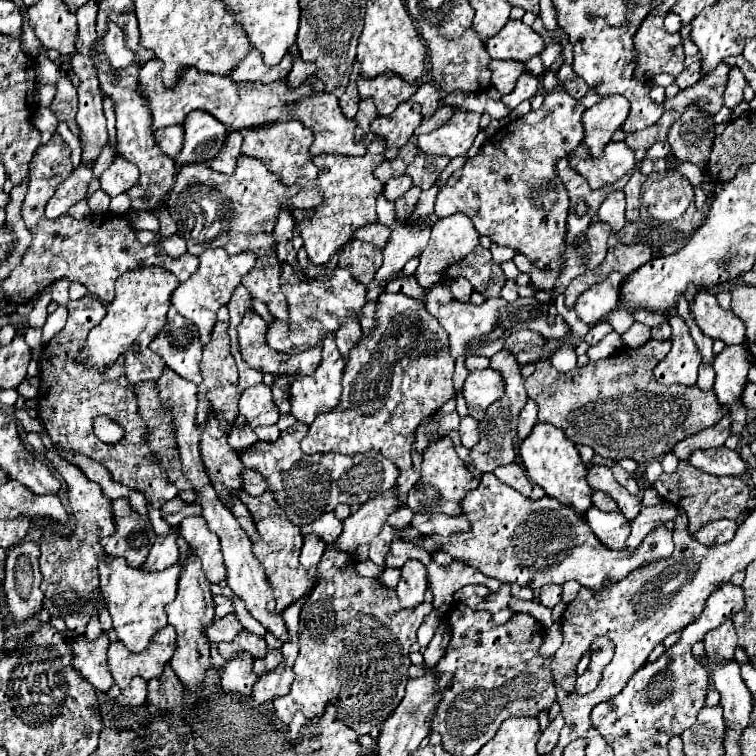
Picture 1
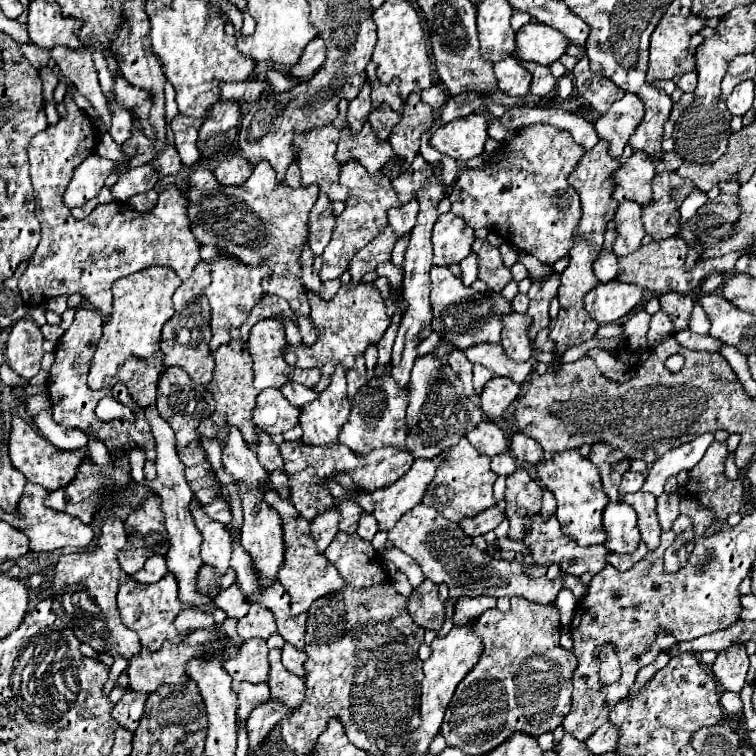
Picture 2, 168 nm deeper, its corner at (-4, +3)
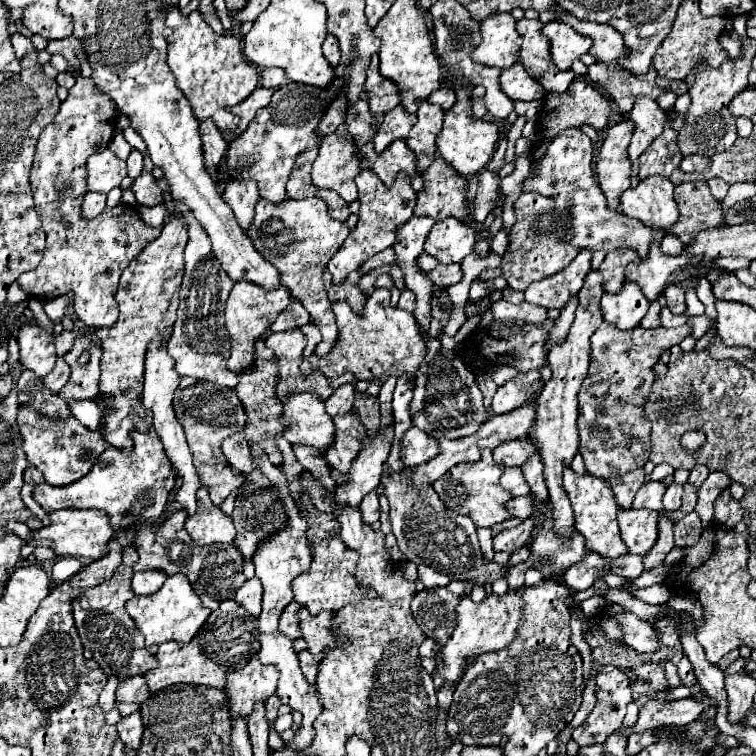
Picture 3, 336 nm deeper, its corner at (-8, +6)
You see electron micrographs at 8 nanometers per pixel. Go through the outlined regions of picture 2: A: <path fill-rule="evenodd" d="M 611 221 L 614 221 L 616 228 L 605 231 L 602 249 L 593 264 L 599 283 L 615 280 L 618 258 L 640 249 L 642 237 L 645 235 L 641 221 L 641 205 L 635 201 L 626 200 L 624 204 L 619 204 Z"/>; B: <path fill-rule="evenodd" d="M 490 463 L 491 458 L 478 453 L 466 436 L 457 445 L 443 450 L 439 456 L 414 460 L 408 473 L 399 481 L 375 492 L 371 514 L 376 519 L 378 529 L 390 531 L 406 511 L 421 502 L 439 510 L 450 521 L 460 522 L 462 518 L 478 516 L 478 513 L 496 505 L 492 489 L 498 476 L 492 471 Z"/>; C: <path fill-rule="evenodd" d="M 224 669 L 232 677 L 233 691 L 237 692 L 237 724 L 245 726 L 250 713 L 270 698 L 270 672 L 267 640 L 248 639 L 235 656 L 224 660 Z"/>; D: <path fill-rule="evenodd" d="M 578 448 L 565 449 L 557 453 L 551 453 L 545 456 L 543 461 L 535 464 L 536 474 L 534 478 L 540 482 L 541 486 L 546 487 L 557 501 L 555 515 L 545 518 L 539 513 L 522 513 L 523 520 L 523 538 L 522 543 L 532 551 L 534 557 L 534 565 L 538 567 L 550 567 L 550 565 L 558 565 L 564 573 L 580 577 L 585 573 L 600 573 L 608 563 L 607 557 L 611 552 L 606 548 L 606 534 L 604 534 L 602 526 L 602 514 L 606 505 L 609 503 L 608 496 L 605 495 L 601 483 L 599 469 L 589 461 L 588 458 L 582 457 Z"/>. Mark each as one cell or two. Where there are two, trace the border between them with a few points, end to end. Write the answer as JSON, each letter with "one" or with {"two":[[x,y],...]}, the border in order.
{"A":{"two":[[615,229],[617,236],[612,245],[612,250],[619,257]]},"B":{"two":[[440,455],[440,462],[436,472],[427,484],[421,496],[421,501]]},"C":{"two":[[267,682],[253,683],[246,680],[238,685],[237,691]]},"D":{"two":[[555,515],[562,529],[579,544],[583,546],[602,544]]}}

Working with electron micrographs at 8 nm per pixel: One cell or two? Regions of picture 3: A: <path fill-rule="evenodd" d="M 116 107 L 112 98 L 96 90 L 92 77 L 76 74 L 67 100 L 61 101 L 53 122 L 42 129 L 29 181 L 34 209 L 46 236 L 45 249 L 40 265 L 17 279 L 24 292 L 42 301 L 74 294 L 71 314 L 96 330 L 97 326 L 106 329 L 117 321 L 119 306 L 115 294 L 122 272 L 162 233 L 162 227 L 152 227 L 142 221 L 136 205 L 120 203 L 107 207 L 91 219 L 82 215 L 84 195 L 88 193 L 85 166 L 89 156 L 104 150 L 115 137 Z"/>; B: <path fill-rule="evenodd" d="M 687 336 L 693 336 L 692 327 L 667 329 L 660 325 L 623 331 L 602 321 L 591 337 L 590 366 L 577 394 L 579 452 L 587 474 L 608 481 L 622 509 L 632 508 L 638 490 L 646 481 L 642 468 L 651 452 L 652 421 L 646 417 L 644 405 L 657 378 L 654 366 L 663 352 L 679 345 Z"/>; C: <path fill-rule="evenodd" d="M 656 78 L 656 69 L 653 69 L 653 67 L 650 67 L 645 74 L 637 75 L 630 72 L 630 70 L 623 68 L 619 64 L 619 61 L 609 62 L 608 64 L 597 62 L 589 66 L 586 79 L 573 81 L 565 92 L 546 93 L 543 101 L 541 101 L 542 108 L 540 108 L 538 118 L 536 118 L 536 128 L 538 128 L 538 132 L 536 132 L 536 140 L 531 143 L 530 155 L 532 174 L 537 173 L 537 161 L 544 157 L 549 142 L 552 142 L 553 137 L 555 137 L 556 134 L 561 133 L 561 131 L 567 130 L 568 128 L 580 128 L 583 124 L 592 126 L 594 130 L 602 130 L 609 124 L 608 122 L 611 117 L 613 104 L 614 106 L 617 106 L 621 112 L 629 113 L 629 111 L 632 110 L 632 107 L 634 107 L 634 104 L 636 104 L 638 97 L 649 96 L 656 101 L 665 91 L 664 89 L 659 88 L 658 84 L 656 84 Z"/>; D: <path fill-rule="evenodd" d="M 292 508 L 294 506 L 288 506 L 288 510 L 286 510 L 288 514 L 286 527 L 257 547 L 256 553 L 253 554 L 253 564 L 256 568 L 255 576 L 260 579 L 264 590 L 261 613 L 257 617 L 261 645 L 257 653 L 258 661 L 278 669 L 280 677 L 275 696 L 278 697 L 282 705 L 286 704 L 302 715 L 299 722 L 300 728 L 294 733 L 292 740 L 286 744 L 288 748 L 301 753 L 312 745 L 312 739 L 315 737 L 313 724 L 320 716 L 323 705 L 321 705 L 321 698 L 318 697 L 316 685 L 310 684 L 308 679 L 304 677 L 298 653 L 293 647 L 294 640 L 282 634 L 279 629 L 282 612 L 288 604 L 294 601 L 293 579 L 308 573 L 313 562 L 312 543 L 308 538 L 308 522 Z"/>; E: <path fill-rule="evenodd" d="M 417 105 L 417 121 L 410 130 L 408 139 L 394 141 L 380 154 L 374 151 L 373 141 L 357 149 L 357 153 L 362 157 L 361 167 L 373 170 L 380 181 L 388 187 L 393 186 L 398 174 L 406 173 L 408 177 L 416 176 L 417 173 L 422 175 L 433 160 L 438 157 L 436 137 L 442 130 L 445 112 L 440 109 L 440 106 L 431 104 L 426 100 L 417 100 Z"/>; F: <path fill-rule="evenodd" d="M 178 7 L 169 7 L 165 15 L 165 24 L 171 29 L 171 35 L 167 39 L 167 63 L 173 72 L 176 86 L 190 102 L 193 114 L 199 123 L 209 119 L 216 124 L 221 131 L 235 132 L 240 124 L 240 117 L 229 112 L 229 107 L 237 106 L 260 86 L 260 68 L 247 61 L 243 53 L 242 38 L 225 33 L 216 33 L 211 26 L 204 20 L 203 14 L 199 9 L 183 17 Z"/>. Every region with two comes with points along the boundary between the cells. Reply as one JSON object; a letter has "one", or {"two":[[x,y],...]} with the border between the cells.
{"A":"one","B":{"two":[[641,468],[635,467],[619,476],[611,475],[605,479]]},"C":{"two":[[585,79],[598,86],[612,104]]},"D":"one","E":{"two":[[405,140],[407,147],[416,158],[417,172]]},"F":"one"}

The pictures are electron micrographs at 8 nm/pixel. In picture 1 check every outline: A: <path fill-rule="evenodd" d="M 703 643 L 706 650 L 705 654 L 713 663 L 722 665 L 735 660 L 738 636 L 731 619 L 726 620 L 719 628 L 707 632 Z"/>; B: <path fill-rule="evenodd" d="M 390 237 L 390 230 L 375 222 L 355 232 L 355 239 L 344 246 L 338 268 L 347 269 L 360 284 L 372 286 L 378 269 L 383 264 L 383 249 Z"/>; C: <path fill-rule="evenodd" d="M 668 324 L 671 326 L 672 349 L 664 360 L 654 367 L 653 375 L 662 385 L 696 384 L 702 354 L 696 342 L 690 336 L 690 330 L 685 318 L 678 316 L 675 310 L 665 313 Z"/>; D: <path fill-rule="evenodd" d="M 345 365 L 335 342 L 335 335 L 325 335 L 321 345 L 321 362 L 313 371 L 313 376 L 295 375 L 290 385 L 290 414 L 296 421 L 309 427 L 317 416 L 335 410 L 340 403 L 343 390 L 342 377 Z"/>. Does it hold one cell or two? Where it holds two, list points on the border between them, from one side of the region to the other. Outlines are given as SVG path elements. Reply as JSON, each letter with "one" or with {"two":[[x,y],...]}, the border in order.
{"A":"one","B":{"two":[[355,239],[359,238],[363,241],[370,241],[382,249]]},"C":"one","D":"one"}

